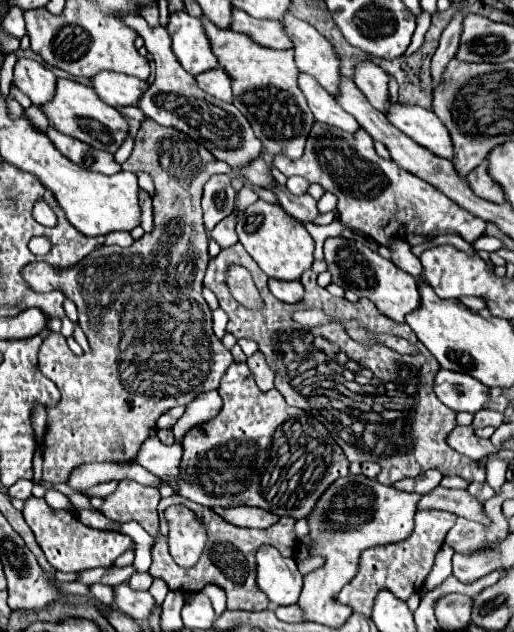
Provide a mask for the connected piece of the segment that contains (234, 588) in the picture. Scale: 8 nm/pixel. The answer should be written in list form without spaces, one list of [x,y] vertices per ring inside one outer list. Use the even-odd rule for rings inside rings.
[[[173,494],[169,498],[163,498],[159,504],[159,540],[155,542],[151,556],[153,556],[153,564],[149,568],[149,574],[153,578],[163,580],[169,590],[175,592],[201,592],[207,584],[215,584],[219,588],[225,590],[227,594],[227,610],[265,610],[269,606],[267,596],[259,590],[257,582],[255,582],[255,572],[257,572],[257,564],[255,564],[255,554],[263,544],[269,544],[273,548],[277,548],[283,556],[295,556],[297,550],[297,536],[295,536],[295,520],[291,518],[281,518],[277,524],[273,524],[267,530],[253,530],[253,528],[237,528],[227,524],[225,520],[221,520],[215,512],[211,512],[205,506],[199,506],[197,514],[207,530],[207,544],[203,548],[203,554],[199,558],[199,564],[195,564],[193,568],[179,568],[169,554],[167,548],[167,534],[169,534],[169,526],[165,520],[165,508],[169,506],[183,506],[187,504],[187,498]]]

